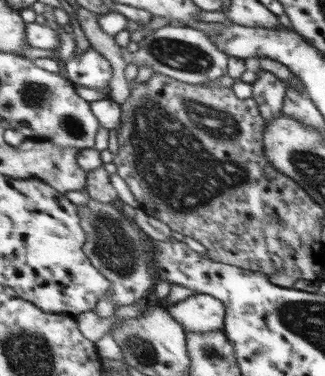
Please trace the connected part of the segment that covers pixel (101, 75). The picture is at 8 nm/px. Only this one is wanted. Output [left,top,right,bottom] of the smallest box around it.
[65,48,114,89]

